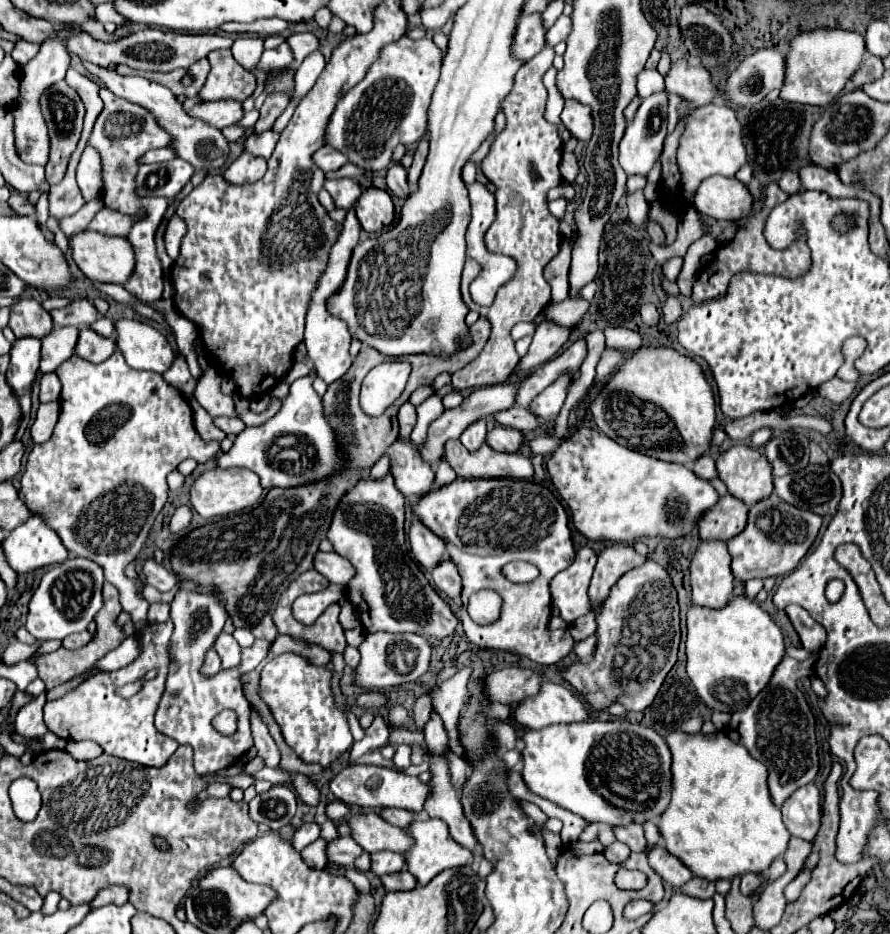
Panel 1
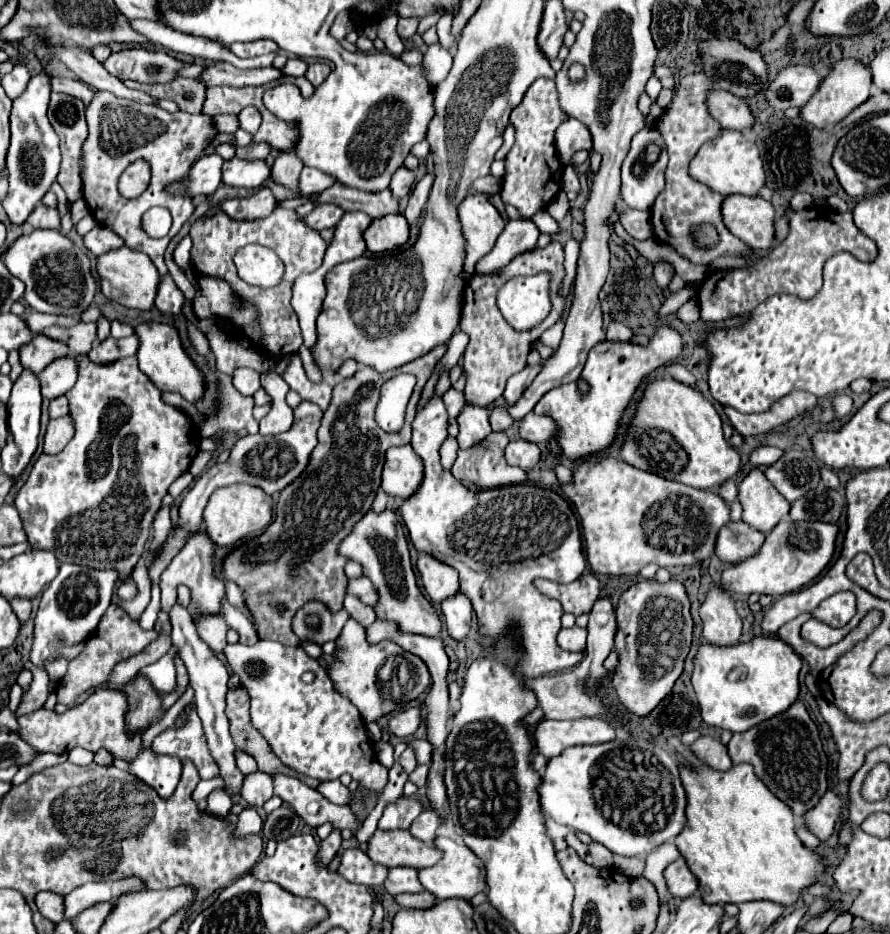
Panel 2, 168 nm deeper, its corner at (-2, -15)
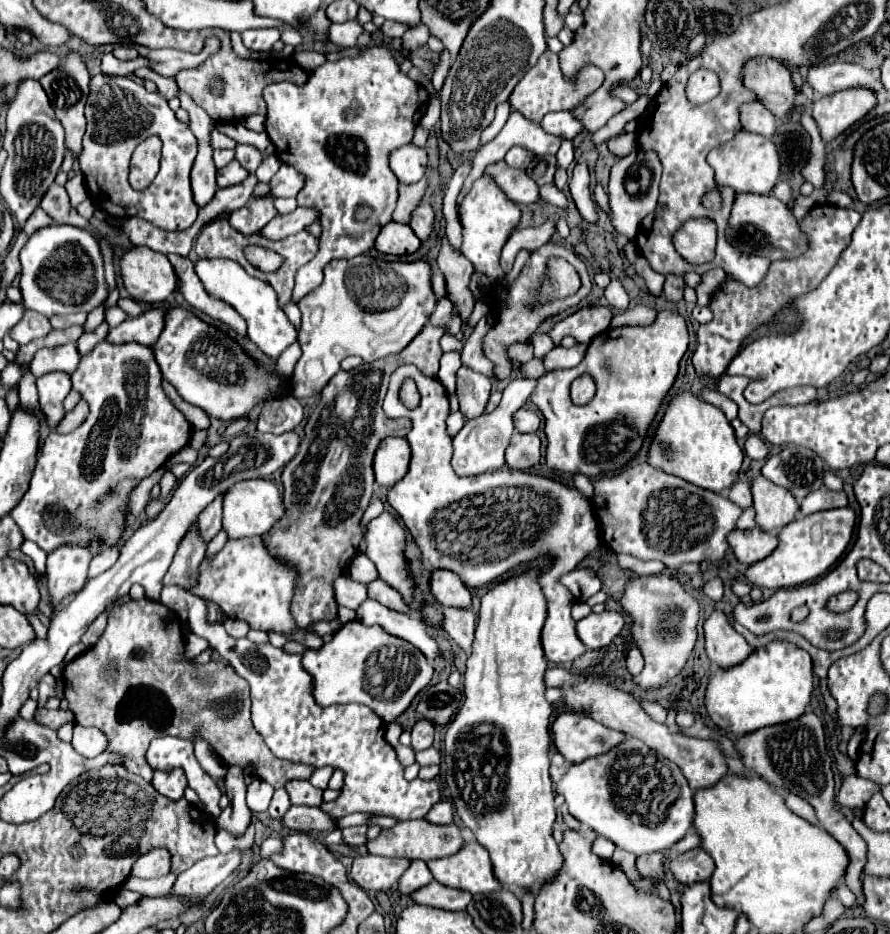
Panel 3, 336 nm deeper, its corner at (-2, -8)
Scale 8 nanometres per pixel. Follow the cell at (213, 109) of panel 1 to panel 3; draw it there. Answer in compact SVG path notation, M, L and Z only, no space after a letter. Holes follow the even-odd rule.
M99 73L91 79L85 119L87 131L83 137L79 165L95 207L107 211L111 217L141 217L167 231L189 229L197 219L197 207L189 187L189 173L195 161L193 133L185 123L177 121L167 99L159 93L149 93L133 77ZM149 135L159 135L163 141L161 169L149 189L135 191L127 181L129 159L135 147Z

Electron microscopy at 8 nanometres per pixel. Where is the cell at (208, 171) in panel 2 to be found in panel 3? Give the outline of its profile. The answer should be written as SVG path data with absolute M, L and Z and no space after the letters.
M217 149L217 151L213 153L213 159L215 159L217 169L221 169L221 167L229 165L231 159L235 159L235 151L233 151L233 149Z

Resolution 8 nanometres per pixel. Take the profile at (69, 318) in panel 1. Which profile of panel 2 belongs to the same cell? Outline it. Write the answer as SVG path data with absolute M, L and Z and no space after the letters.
M75 324L71 328L61 328L61 326L51 326L43 330L45 336L65 342L71 348L71 354L87 354L95 342L97 336L97 326L91 324Z

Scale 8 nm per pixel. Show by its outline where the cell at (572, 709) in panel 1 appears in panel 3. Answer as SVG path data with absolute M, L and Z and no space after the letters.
M563 713L553 723L555 747L569 761L587 761L587 757L599 757L599 753L607 753L615 745L625 741L625 735L607 729L587 715Z

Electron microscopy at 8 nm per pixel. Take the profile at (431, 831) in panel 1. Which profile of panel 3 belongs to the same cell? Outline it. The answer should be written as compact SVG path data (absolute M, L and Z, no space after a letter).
M469 841L459 853L429 861L427 865L441 885L465 889L471 895L501 889L499 881L495 881L489 853L477 841Z

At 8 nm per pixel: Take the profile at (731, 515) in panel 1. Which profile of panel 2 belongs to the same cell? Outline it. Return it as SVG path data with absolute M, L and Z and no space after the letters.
M729 522L719 530L717 536L717 544L715 544L715 554L729 564L741 562L749 556L753 556L761 544L763 544L765 536L751 528L745 522Z

